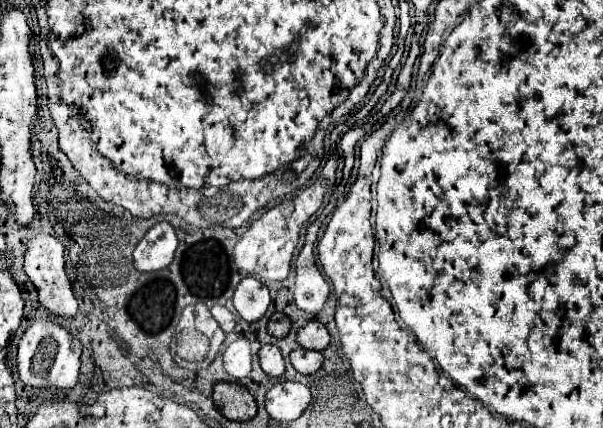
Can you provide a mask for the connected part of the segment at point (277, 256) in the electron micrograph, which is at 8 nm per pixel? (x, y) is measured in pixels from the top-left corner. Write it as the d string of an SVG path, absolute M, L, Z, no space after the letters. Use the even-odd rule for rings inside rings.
M335 153L332 154L329 161L325 163L321 175L317 177L317 181L311 183L307 189L303 189L301 193L297 193L293 197L293 209L289 209L289 201L283 201L281 205L275 205L273 209L263 213L259 219L255 219L251 223L251 227L239 237L239 241L235 243L235 249L233 249L233 259L235 259L239 269L243 269L247 275L251 275L255 279L259 277L261 281L283 281L291 273L296 275L294 262L305 243L306 229L310 225L307 220L317 213L321 203L323 203L323 197L325 197L327 189L333 187L333 183L335 183L338 156ZM283 209L287 209L289 213L283 213ZM297 239L299 239L298 243Z

